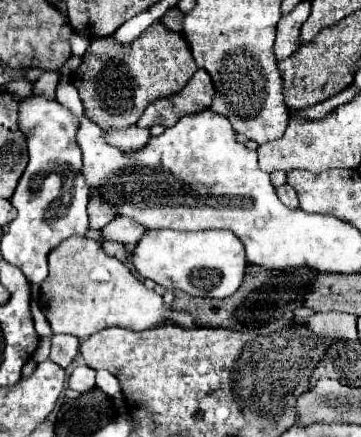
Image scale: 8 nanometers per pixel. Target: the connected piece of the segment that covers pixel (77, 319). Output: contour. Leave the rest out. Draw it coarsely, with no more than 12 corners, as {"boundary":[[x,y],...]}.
{"boundary":[[76,235],[48,255],[40,309],[52,335],[144,331],[166,309],[122,261]]}

